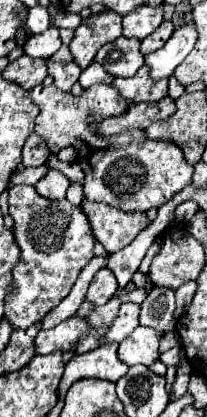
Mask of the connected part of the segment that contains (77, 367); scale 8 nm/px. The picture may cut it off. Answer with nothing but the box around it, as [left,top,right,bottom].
[59,342,129,400]

